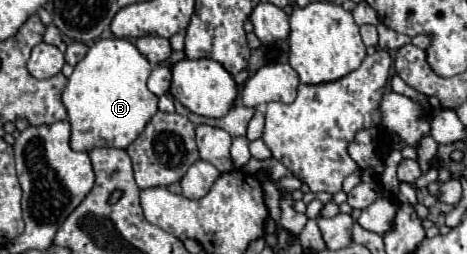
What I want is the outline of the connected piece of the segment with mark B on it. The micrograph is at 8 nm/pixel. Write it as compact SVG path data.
M99 39L87 55L75 65L63 91L63 105L71 123L71 149L91 151L93 147L127 149L141 129L157 113L157 97L147 89L151 63L137 51L129 39Z

